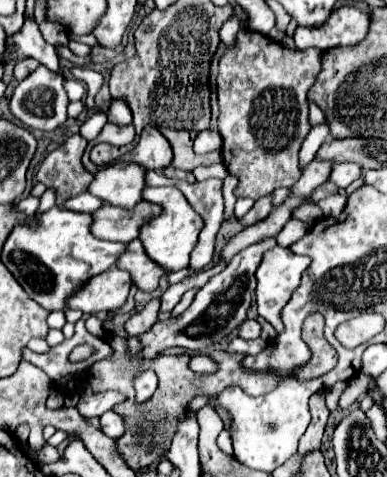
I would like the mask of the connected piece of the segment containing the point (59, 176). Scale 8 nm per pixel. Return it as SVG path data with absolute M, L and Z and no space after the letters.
M82 135L68 137L56 151L48 153L36 173L40 183L56 191L58 207L64 207L68 199L84 193L94 179L94 173L82 165L82 153L86 145L88 141Z

